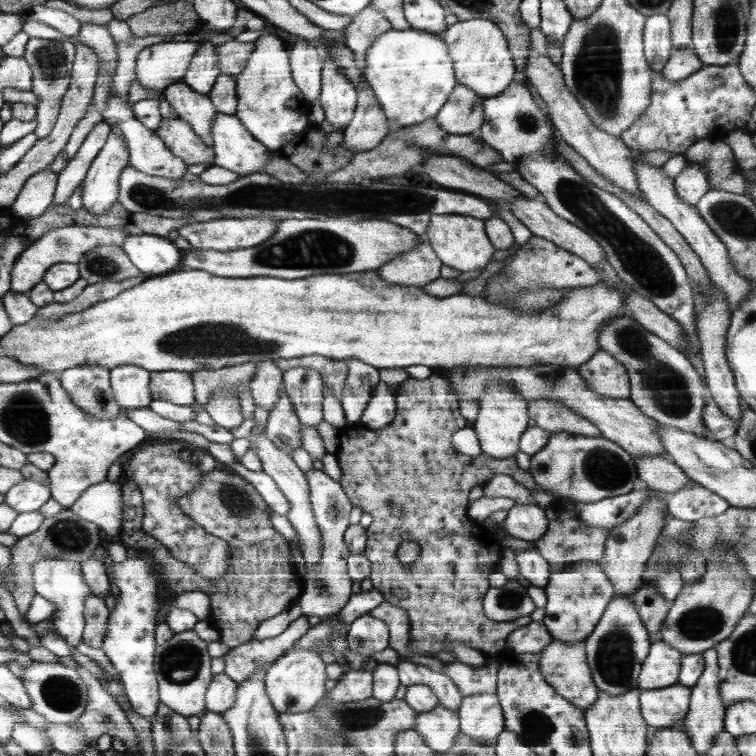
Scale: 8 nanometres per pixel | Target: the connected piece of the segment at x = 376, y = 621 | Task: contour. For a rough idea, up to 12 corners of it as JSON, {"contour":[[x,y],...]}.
{"contour":[[362,613],[347,632],[349,650],[372,658],[390,645],[386,623]]}

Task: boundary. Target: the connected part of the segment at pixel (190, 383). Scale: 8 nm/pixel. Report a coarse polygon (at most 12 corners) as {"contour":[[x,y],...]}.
{"contour":[[177,370],[153,372],[154,400],[177,405],[196,400],[194,376]]}

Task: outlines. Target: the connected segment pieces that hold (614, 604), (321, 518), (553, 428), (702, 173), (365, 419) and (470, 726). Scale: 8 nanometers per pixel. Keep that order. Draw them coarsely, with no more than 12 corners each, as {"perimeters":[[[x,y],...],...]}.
{"perimeters":[[[631,597],[583,641],[594,684],[638,688],[653,638]],[[304,473],[322,542],[306,568],[304,615],[339,612],[353,595],[343,539],[353,506],[342,485]],[[534,400],[530,417],[551,434],[600,437],[600,429],[564,403]],[[690,163],[674,179],[677,195],[695,205],[711,189],[707,172]],[[376,385],[359,425],[388,426],[397,413],[396,392]],[[497,693],[462,699],[460,733],[496,745],[506,729]]]}

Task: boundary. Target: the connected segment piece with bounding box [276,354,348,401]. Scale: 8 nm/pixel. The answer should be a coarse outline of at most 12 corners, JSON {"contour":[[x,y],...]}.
{"contour":[[319,354],[281,358],[283,374],[296,366],[320,373],[323,386],[342,400],[348,376],[344,359]]}

